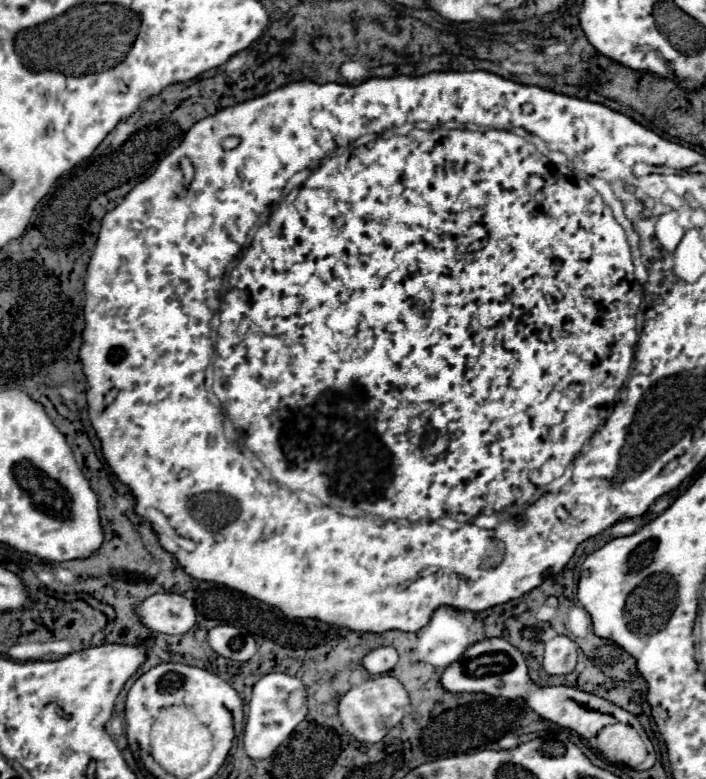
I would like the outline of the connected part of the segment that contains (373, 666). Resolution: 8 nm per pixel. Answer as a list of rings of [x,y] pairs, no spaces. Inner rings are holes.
[[[376,648],[374,652],[370,652],[370,654],[364,658],[366,670],[368,670],[370,674],[382,674],[382,672],[386,672],[384,656],[386,656],[386,648]]]

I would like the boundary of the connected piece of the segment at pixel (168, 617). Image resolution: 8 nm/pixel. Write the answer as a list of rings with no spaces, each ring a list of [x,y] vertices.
[[[152,594],[136,606],[142,626],[162,634],[184,634],[196,624],[194,604],[182,594]]]

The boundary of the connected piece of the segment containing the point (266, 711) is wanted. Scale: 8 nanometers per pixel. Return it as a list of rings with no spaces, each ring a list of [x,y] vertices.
[[[266,674],[254,684],[248,720],[244,728],[244,748],[252,760],[264,760],[276,752],[276,748],[294,732],[294,728],[306,716],[306,688],[290,674]]]

